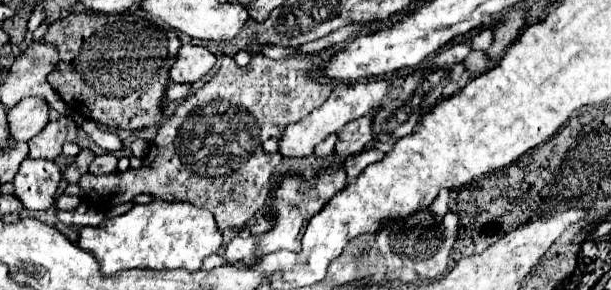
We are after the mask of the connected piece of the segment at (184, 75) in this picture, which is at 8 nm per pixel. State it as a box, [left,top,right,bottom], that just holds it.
[169,43,215,83]

